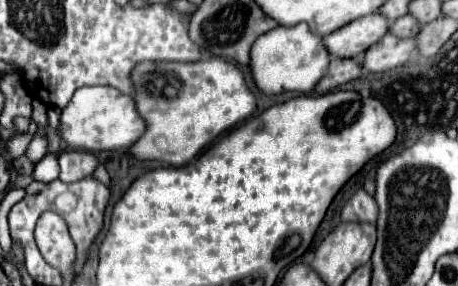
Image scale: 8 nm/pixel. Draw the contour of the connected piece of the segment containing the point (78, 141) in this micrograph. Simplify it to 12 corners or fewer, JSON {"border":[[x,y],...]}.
{"border":[[81,87],[57,135],[77,151],[129,149],[145,123],[131,95]]}

